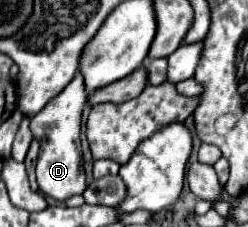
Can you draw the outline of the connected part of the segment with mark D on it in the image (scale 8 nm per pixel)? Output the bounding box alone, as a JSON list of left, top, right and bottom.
[31,71,89,201]

